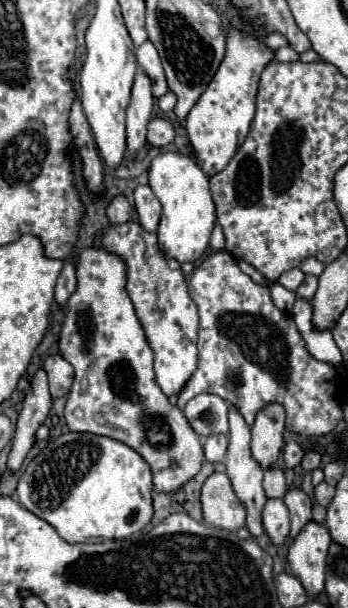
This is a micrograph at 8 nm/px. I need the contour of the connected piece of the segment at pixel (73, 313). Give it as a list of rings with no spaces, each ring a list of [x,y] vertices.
[[[85,247],[77,257],[77,289],[67,301],[65,319],[59,337],[61,355],[73,365],[75,381],[65,405],[65,421],[69,431],[105,435],[135,449],[151,467],[153,489],[157,493],[175,493],[193,479],[203,465],[201,437],[191,429],[183,411],[171,405],[167,395],[155,381],[153,349],[141,329],[141,321],[133,313],[133,303],[125,293],[125,261],[105,247]]]

